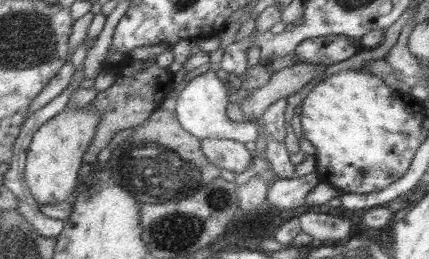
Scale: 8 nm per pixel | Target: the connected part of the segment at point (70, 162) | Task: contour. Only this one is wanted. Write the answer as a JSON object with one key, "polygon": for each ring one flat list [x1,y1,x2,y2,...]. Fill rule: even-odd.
{"polygon":[[88,105,80,107,79,110,62,109,34,132,25,152,24,180,37,204,70,200,78,181,84,151,94,137,98,121,99,114]]}

